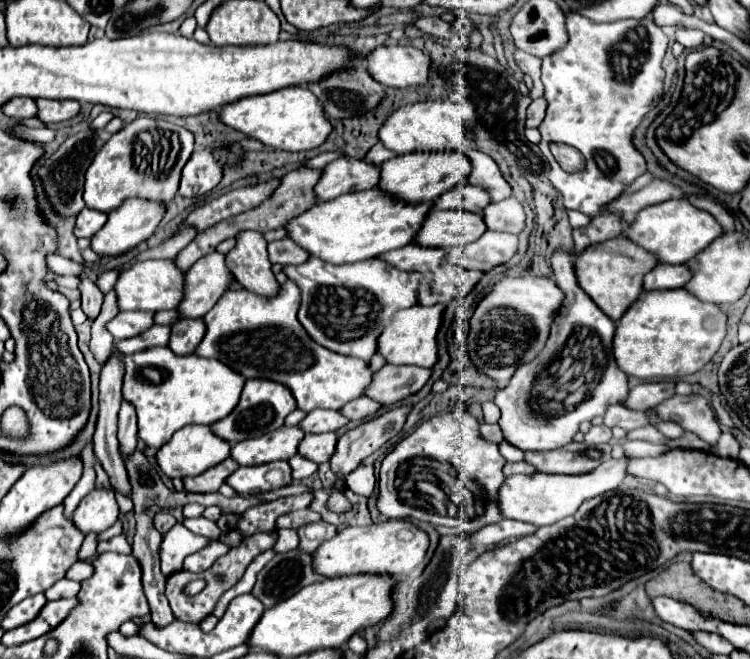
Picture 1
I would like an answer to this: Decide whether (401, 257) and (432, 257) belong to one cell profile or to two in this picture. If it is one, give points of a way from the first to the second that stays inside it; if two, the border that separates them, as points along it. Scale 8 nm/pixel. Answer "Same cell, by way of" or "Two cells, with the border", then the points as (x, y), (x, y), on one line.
Same cell, by way of (414, 256)

